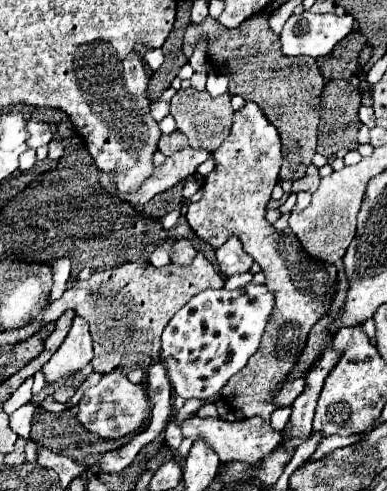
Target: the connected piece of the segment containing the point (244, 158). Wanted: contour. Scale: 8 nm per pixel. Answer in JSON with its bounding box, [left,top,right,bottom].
[185,101,337,419]

